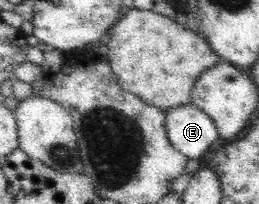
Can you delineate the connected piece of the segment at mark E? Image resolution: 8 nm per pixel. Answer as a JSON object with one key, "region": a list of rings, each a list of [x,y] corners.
{"region":[[[192,104],[171,108],[164,115],[168,141],[188,159],[201,161],[219,137],[209,116]]]}

